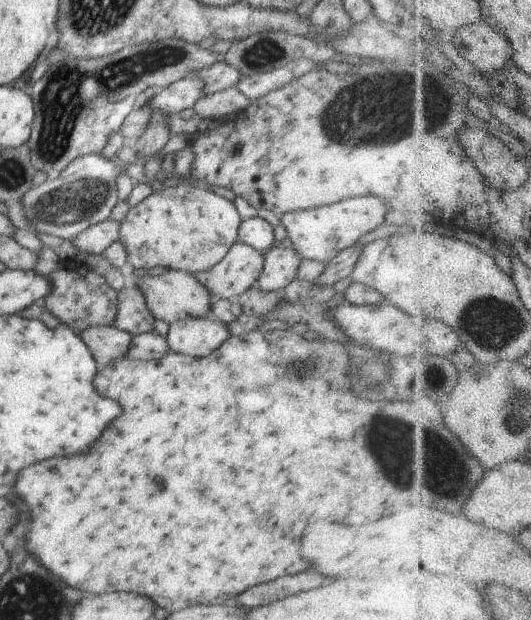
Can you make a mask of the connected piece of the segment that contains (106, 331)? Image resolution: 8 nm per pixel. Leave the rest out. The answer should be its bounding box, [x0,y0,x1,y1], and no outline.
[79,325,134,366]

